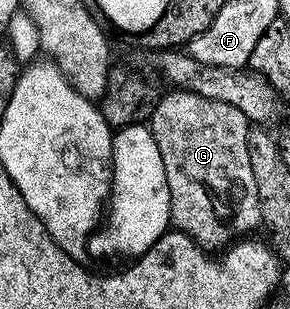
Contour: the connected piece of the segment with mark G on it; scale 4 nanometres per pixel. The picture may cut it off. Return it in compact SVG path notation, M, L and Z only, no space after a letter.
M170 90L159 98L150 114L148 126L160 149L160 161L164 161L173 230L182 231L207 249L233 244L239 237L257 232L254 230L261 228L263 221L256 176L252 174L252 157L248 157L248 137L252 130L250 120L236 109L236 105L224 105L224 101L212 101L191 91Z

